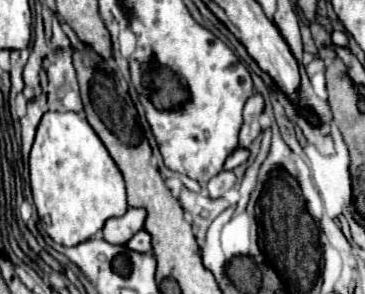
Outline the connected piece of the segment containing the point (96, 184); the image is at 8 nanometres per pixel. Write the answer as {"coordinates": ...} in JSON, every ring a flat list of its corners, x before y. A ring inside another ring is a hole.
{"coordinates":[[46,113,29,155,30,185,40,225,56,243,82,243,110,217,126,213,126,187,120,169,96,131,78,113]]}

